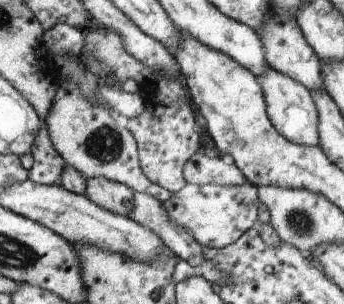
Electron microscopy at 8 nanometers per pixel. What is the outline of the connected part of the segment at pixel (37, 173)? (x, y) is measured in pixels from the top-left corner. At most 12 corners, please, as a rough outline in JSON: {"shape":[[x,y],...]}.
{"shape":[[46,120],[32,149],[33,184],[62,186],[66,161]]}

